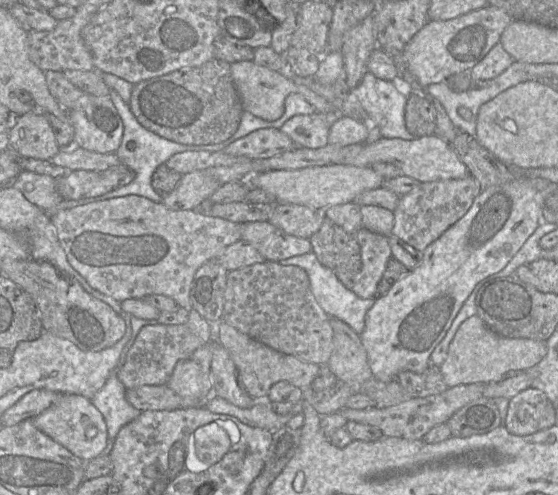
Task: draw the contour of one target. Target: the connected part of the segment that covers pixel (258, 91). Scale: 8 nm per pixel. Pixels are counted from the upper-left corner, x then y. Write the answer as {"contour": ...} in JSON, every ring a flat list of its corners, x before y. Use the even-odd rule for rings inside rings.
{"contour":[[239,61,232,63,231,75,239,93,243,109,261,119,274,121,280,118,285,110,285,99,291,93,302,95,312,106,314,106,318,113,327,114,336,112,334,105,311,91,308,87,298,85,283,74,259,66,253,61]]}

